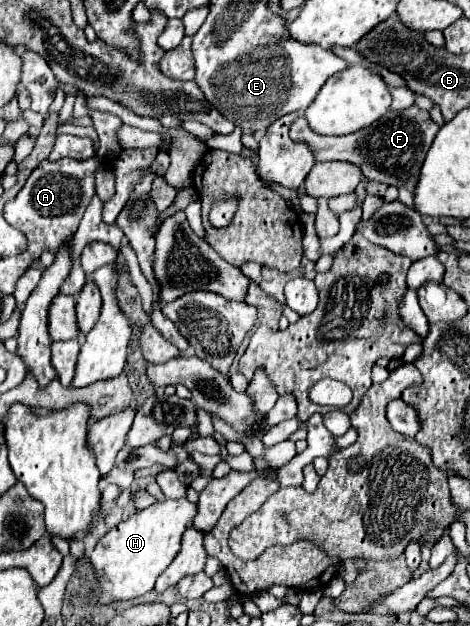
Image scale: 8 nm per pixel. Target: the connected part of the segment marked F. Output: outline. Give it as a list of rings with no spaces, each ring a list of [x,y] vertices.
[[[411,106],[407,110],[389,110],[379,122],[373,122],[371,126],[347,134],[347,136],[321,136],[315,134],[309,126],[305,116],[299,116],[297,122],[291,126],[291,140],[293,142],[307,142],[315,154],[315,162],[349,162],[353,166],[359,166],[365,178],[387,182],[397,188],[415,190],[417,178],[419,178],[419,166],[423,164],[423,158],[437,134],[439,126],[431,120],[429,112]]]

